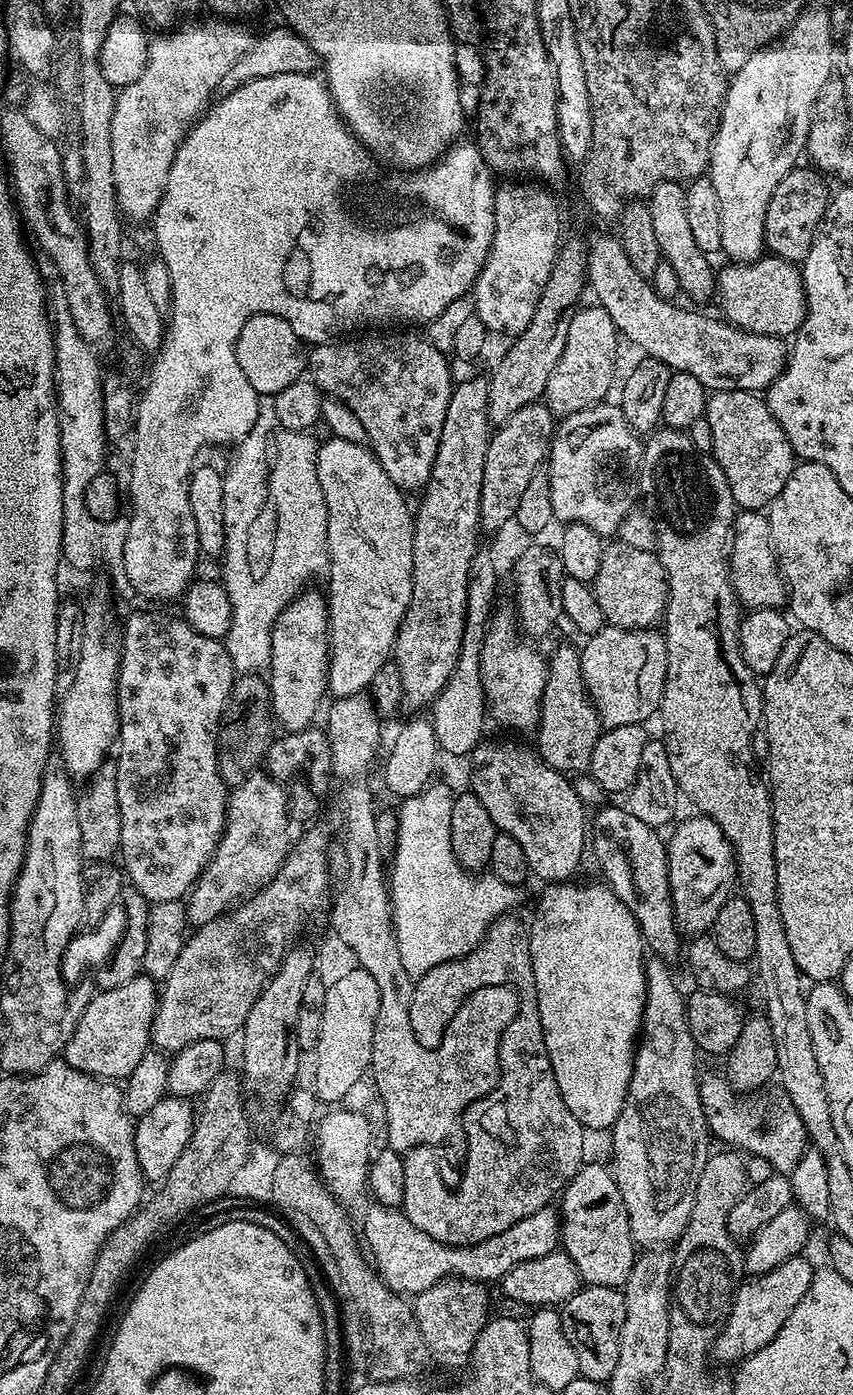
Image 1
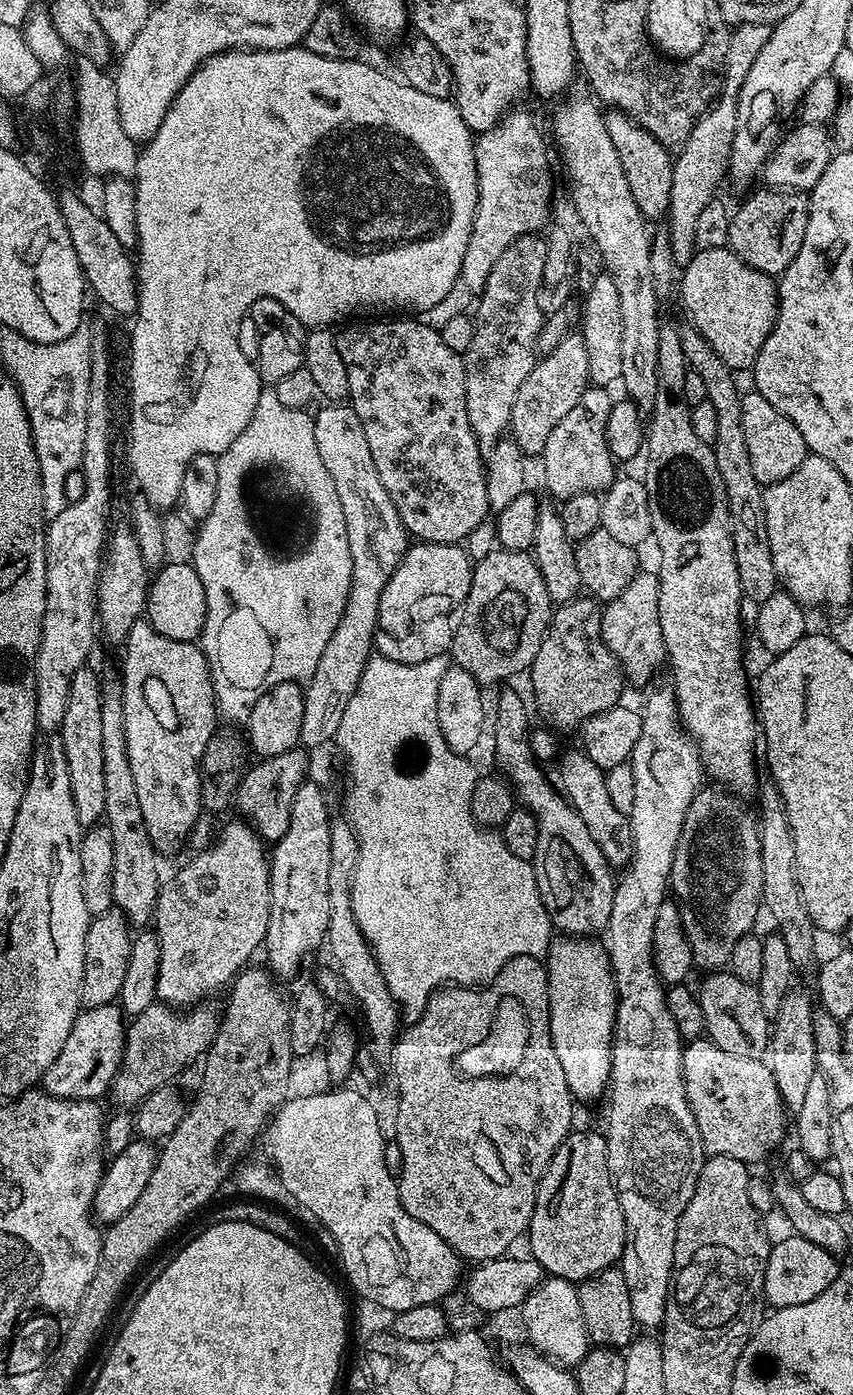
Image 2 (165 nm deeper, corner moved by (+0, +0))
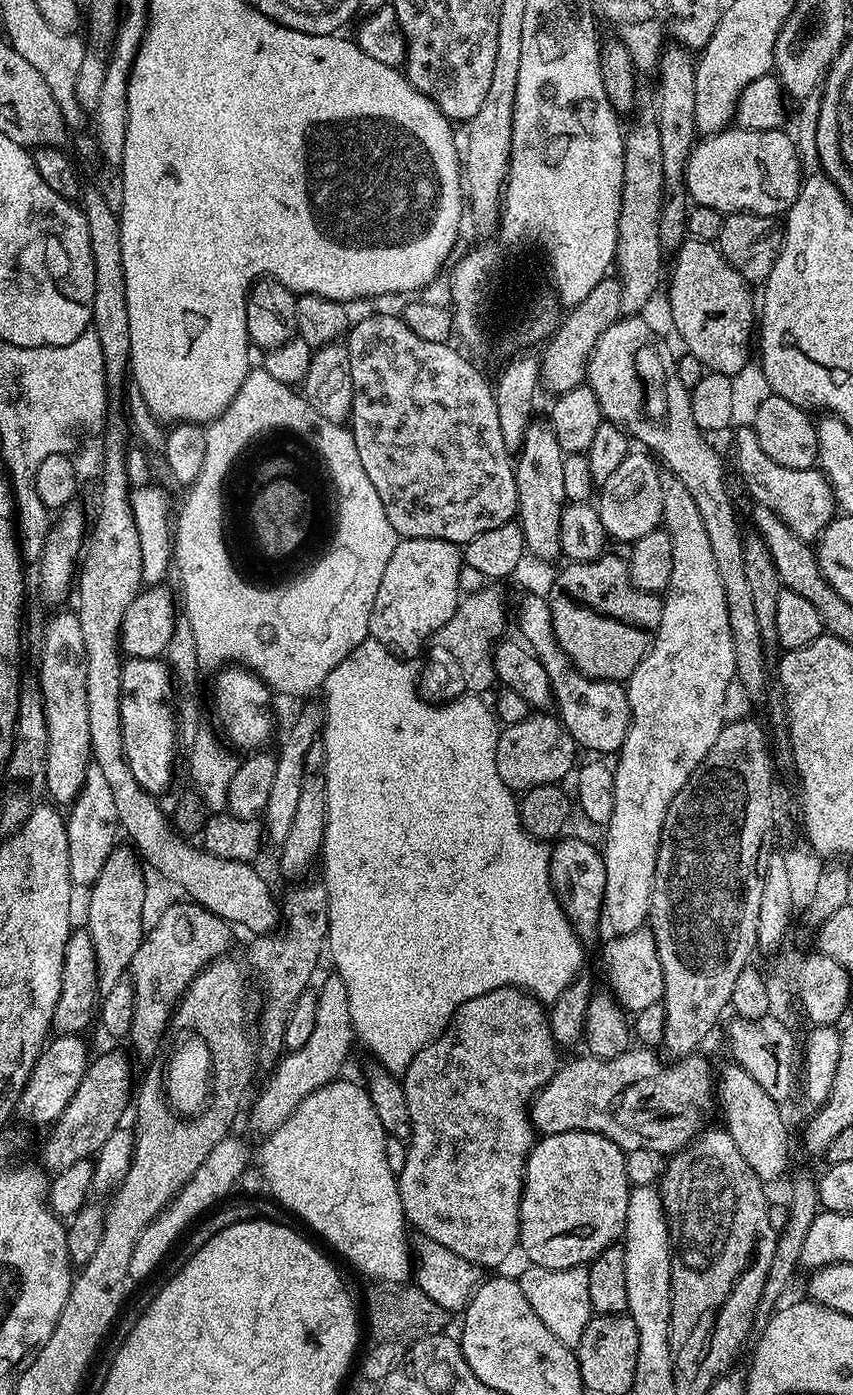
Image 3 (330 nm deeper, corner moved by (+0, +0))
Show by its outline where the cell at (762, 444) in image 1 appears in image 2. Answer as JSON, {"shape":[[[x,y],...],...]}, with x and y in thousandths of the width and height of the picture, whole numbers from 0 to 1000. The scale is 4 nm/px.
{"shape":[[[873,280],[869,285],[870,306],[875,313],[875,320],[879,325],[880,336],[893,348],[917,346],[917,343],[926,343],[936,334],[947,328],[948,323],[940,311],[936,311],[936,305],[921,300],[889,280]]]}

